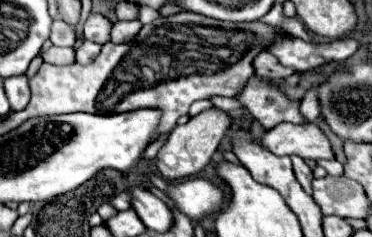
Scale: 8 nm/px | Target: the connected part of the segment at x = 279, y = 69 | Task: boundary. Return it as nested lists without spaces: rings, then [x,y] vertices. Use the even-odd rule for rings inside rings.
[[[270,52],[258,54],[254,60],[254,68],[256,68],[256,76],[268,76],[268,78],[288,78],[296,72],[290,66],[282,66],[278,58]]]

